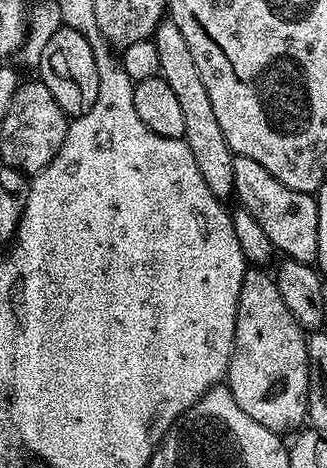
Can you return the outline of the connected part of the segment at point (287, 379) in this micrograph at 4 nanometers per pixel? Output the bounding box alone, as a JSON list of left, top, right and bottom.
[227,267,309,434]

